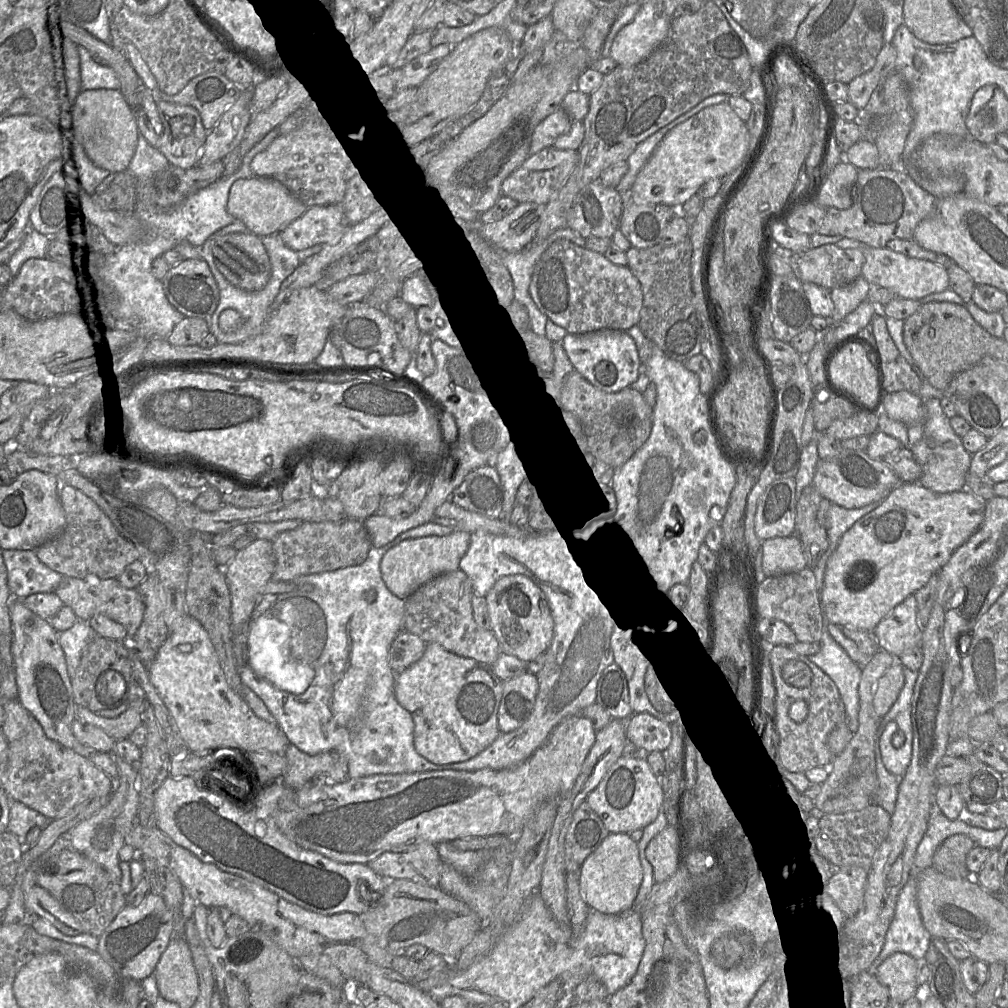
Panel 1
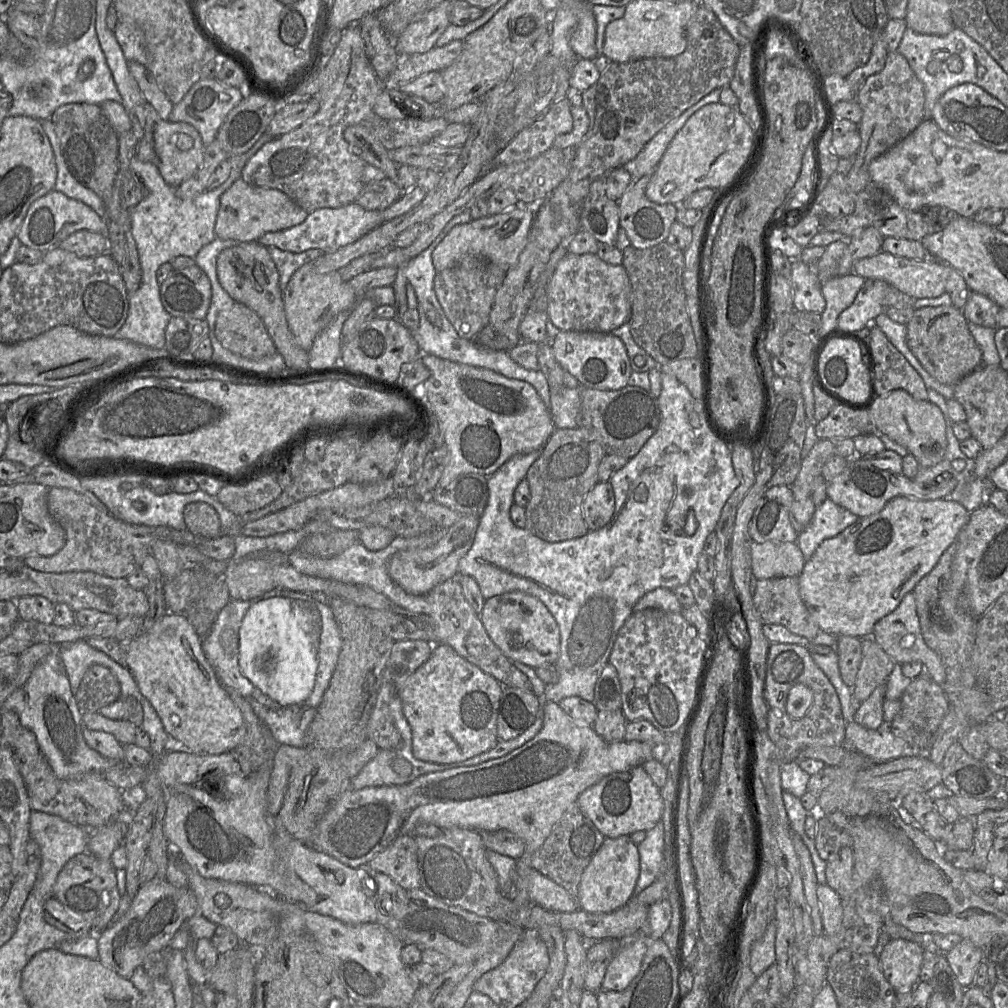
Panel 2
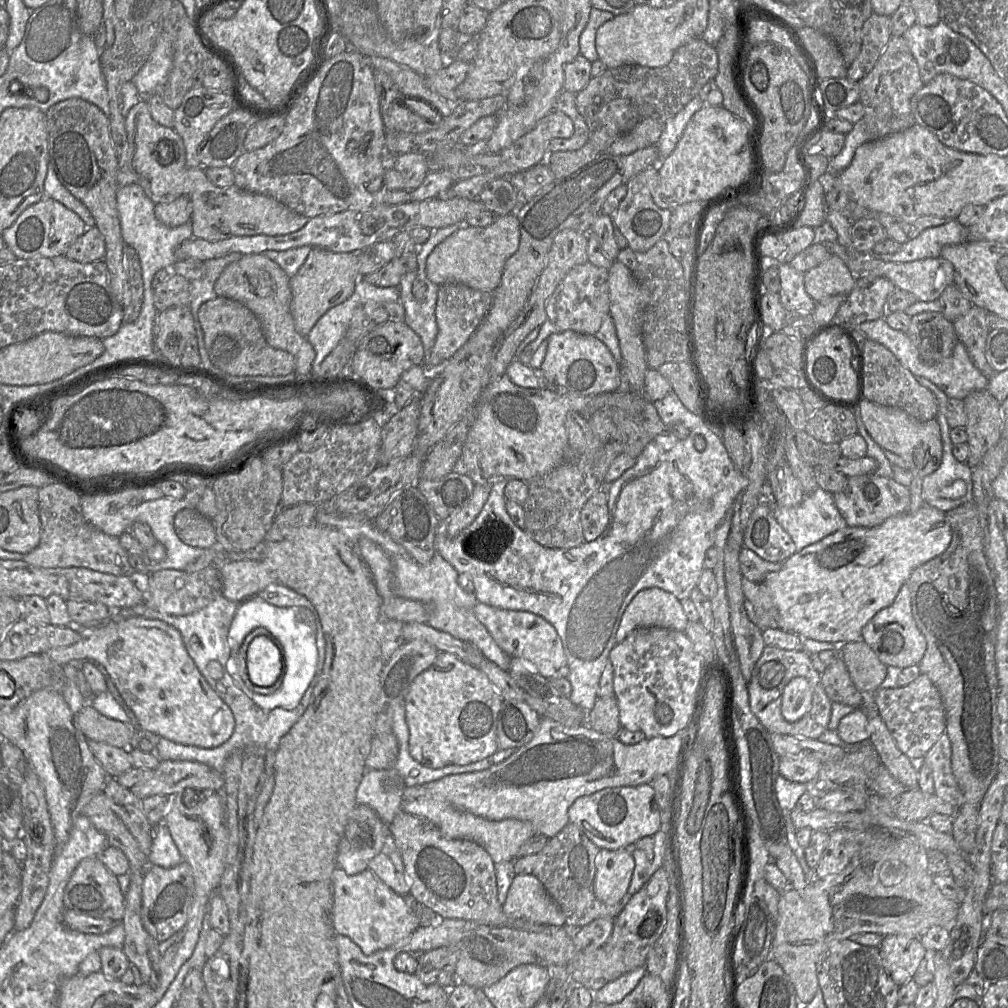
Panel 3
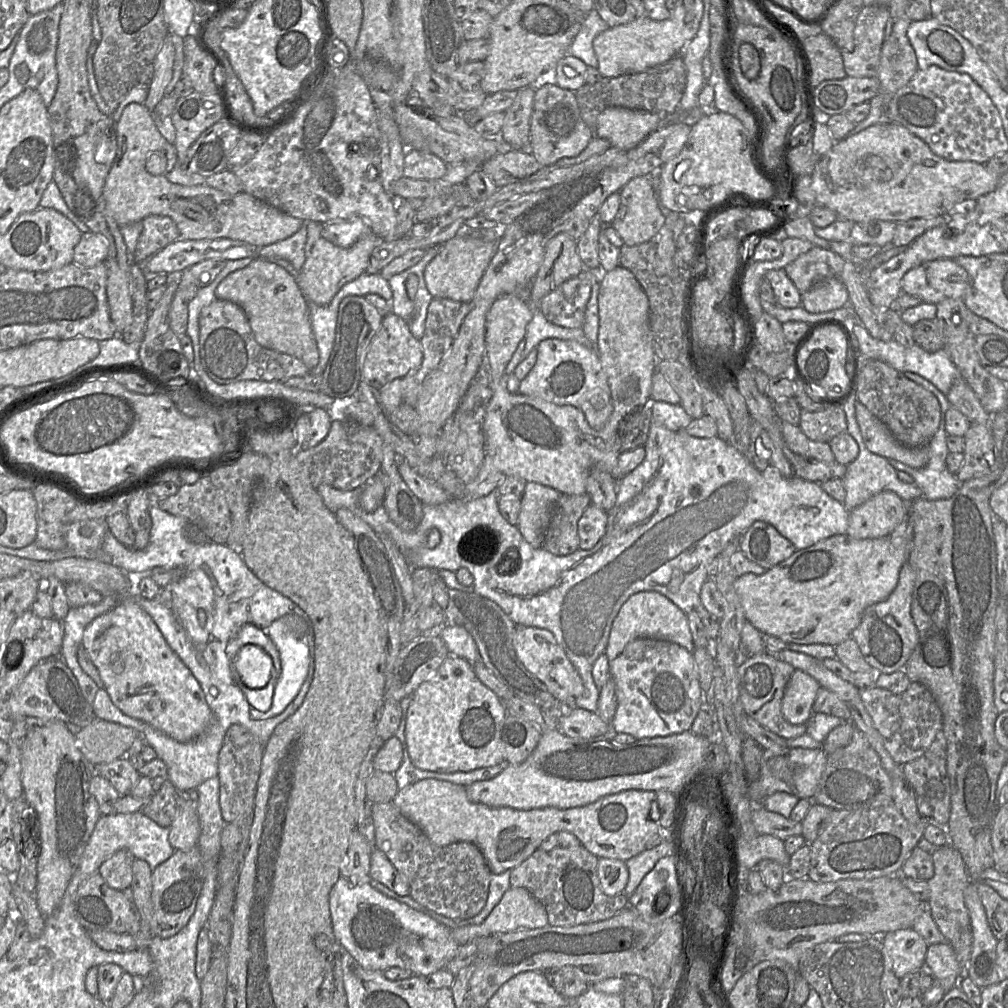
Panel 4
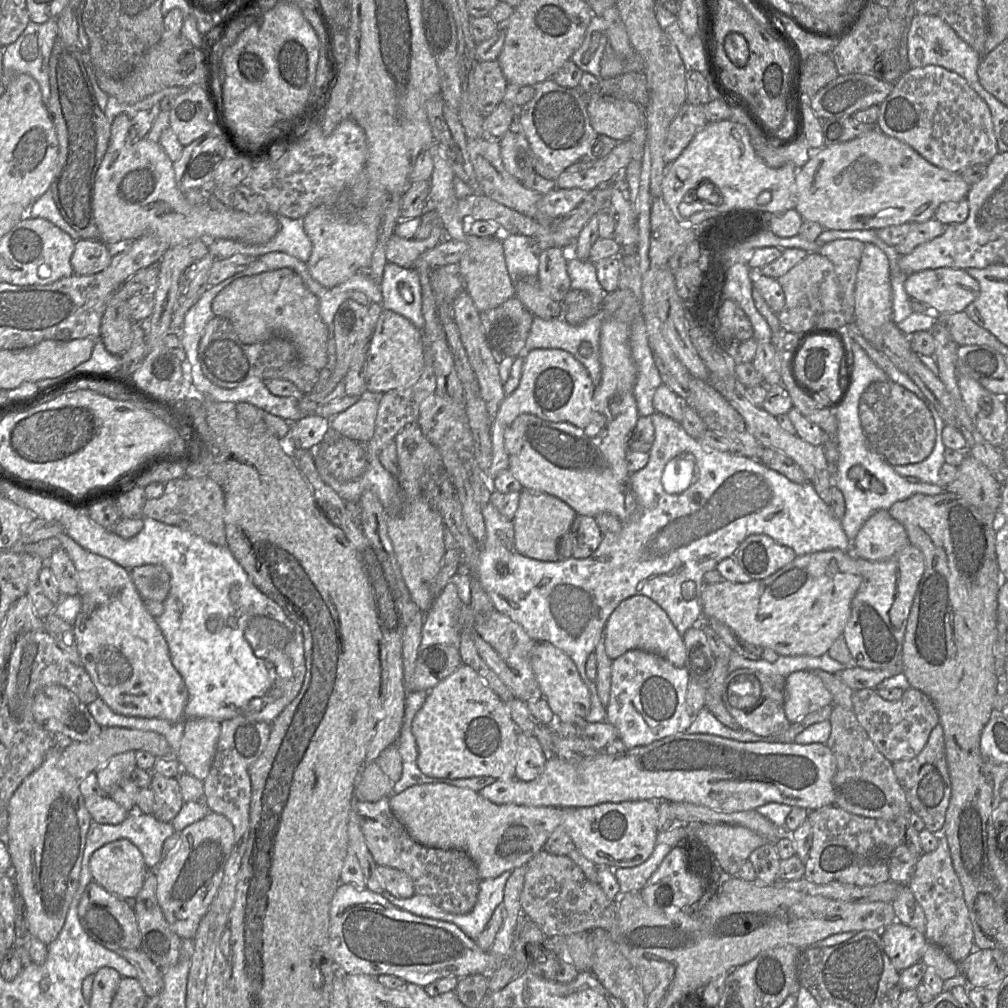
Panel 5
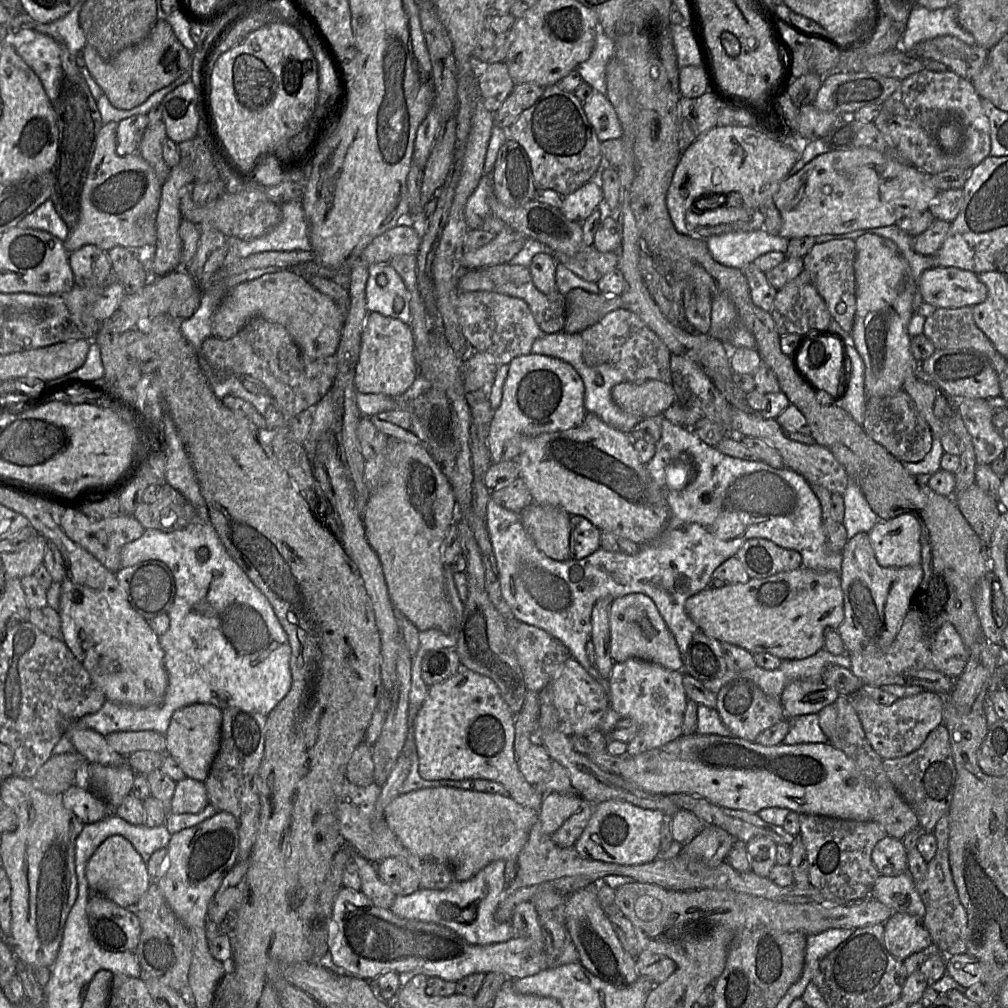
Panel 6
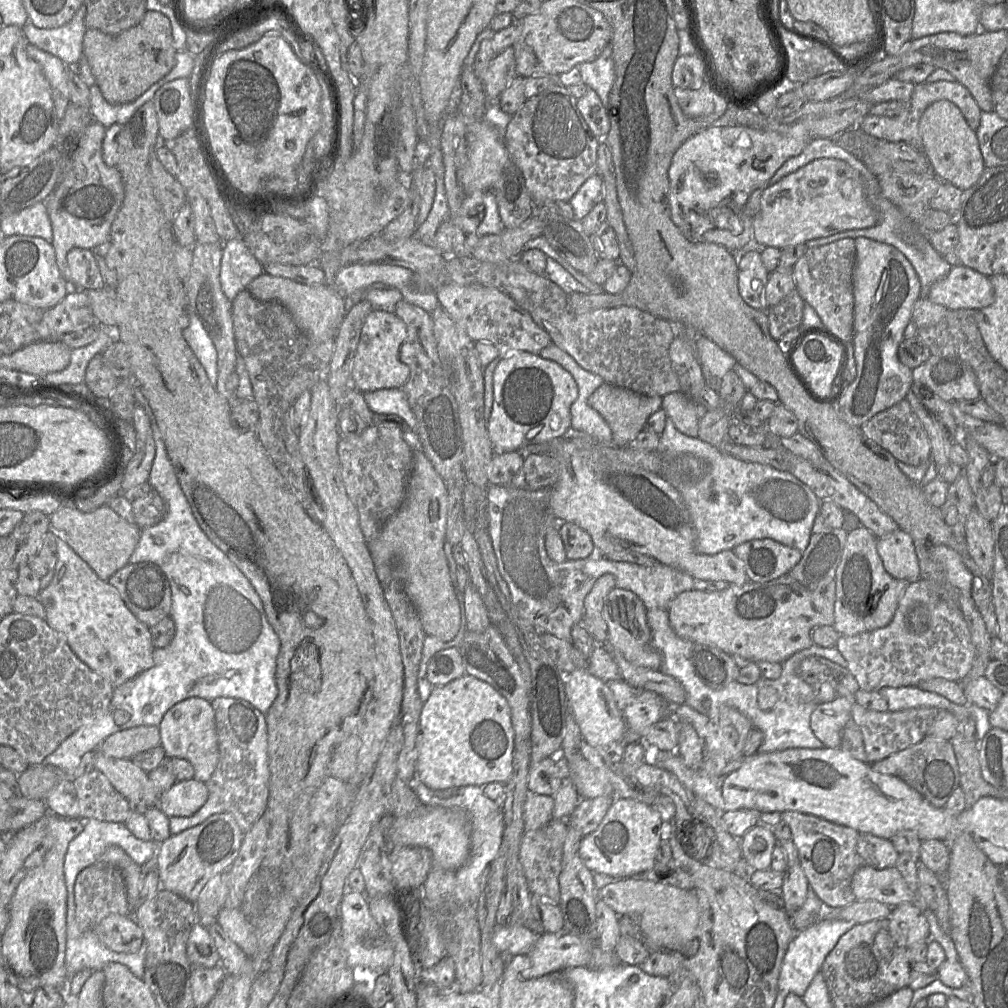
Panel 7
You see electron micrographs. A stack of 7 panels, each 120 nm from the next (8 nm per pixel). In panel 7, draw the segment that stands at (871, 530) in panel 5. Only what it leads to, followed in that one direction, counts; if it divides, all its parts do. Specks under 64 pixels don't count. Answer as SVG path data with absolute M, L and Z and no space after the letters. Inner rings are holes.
M898 528L877 539L877 553L886 572L894 579L908 583L920 579L919 562L911 536Z

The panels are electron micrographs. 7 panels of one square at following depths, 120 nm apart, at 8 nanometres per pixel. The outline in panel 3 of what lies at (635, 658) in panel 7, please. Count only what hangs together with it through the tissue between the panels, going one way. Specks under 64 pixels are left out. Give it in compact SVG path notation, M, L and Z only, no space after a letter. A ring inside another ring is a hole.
M657 587L639 591L626 607L616 632L621 643L639 627L658 627L685 632L688 624L680 600Z

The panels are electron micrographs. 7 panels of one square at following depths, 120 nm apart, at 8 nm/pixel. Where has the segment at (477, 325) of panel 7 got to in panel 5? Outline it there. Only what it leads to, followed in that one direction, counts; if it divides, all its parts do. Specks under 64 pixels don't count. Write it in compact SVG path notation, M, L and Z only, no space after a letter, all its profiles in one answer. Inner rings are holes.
M517 298L481 313L481 323L494 353L504 357L520 357L534 315Z

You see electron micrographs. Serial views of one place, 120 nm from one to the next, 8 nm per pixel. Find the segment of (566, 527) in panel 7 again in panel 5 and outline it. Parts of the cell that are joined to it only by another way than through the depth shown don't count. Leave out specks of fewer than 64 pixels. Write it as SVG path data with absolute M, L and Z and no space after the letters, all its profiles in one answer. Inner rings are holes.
M576 515L570 528L572 537L572 557L584 559L592 555L598 548L603 534L595 517Z

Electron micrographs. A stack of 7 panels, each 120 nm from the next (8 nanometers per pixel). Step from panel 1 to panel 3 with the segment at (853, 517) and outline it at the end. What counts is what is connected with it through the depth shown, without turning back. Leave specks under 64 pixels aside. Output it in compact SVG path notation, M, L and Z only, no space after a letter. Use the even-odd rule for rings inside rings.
M822 488L806 494L798 506L773 507L776 520L791 536L796 552L848 526L835 504L834 494Z

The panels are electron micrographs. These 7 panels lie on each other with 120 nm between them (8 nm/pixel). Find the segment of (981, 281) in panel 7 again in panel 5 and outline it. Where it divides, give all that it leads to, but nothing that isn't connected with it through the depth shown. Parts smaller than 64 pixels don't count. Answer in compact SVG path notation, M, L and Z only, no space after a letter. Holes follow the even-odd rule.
M957 268L925 269L908 275L905 291L910 298L924 302L935 313L956 313L965 309L978 297L980 286L966 270Z

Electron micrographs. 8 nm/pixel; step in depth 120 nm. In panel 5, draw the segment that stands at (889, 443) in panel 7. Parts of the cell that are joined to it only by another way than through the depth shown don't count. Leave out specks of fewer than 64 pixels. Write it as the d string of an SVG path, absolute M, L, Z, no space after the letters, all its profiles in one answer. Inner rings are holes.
M890 379L866 388L860 397L859 416L868 443L891 466L922 462L934 448L936 426L927 404Z

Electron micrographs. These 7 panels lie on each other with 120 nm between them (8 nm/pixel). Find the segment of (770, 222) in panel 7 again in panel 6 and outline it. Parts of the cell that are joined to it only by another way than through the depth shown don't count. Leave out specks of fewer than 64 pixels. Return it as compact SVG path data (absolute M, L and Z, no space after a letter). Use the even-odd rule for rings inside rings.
M867 147L846 151L830 150L815 157L797 173L781 182L773 197L782 220L778 236L790 240L890 226L904 217L928 210L939 192L941 191L935 188L930 174L910 163L900 163L877 150Z

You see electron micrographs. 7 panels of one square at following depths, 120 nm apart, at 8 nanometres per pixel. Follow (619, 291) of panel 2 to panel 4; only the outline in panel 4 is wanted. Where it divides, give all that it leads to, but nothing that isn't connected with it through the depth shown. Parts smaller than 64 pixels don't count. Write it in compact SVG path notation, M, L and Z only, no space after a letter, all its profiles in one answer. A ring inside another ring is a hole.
M582 271L576 277L573 277L559 287L547 294L539 303L538 307L545 318L563 328L582 328L585 318L585 310L591 295L591 277L595 277L590 271Z

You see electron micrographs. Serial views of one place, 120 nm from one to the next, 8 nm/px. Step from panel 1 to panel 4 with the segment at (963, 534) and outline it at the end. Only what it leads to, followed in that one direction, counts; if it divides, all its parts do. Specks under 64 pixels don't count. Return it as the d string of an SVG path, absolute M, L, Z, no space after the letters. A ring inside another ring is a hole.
M848 534L834 535L817 544L796 550L788 559L765 574L748 573L736 579L734 587L750 622L762 634L775 636L787 644L837 646L851 638L865 609L886 600L897 586L899 572L908 561L912 541L900 536L854 539Z

